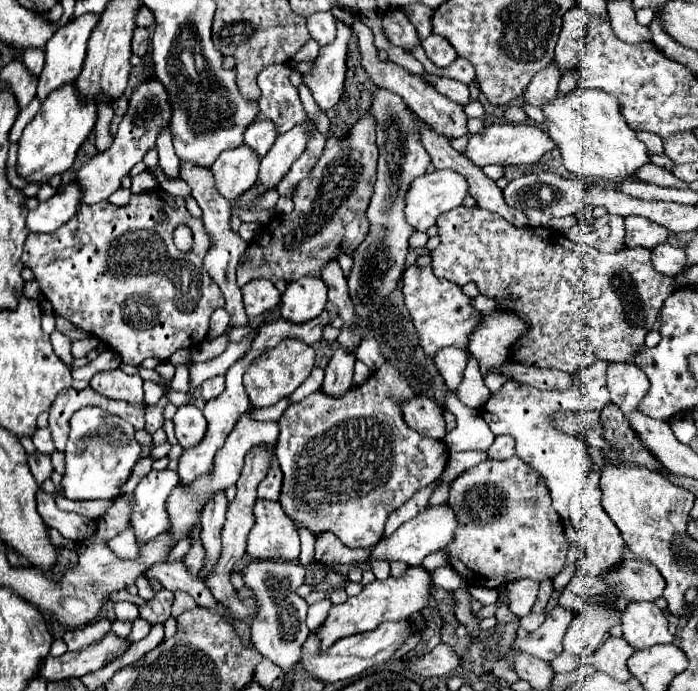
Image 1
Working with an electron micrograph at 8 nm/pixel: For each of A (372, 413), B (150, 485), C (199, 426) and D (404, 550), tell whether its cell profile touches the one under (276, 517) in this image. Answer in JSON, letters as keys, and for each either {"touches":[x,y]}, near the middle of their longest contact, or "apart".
{"A":{"touches":[287,515]},"B":"apart","C":"apart","D":"apart"}

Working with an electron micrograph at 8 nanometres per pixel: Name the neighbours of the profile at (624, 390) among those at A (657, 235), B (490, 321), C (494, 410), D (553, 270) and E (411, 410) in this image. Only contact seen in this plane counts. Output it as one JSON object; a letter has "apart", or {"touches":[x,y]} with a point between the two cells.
{"A":"apart","B":"apart","C":{"touches":[605,382]},"D":{"touches":[620,361]},"E":"apart"}

